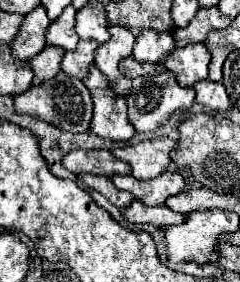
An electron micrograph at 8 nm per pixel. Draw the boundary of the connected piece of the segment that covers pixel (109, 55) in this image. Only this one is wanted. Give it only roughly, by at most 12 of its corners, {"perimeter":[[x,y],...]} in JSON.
{"perimeter":[[108,27],[94,63],[116,95],[128,95],[132,81],[118,63],[132,55],[136,37],[126,27]]}

